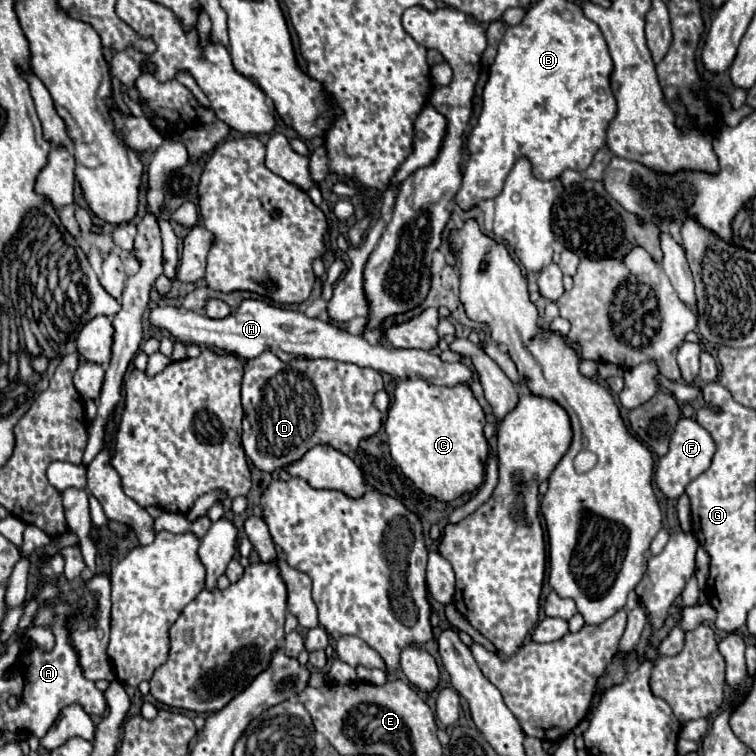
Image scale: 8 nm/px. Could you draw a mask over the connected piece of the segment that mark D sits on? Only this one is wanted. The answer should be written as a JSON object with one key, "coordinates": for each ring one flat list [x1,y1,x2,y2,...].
{"coordinates":[[273,352,247,360,241,382,243,396,243,448,259,470,275,472,299,460,315,444,329,444,349,456,355,454,361,438,369,438,383,424,383,414,373,406,375,392,383,390,383,378,373,368,359,368,355,364,335,360,291,360,283,362]]}

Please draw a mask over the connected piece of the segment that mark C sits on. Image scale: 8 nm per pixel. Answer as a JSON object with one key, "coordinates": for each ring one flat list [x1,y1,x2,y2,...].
{"coordinates":[[419,378,401,380,395,386,393,400,385,418,385,432,391,450,391,458,403,470,403,474,413,480,413,484,437,498,437,500,455,500,467,490,475,490,485,480,485,460,489,454,487,440,483,436,485,414,479,402,473,398,469,386,435,386]]}

